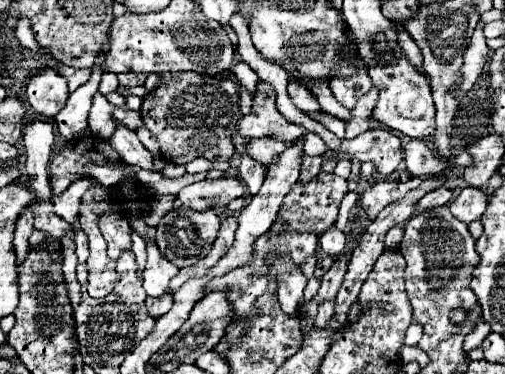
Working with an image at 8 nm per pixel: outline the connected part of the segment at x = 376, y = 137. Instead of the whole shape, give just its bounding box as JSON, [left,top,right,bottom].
[324,131,404,175]

